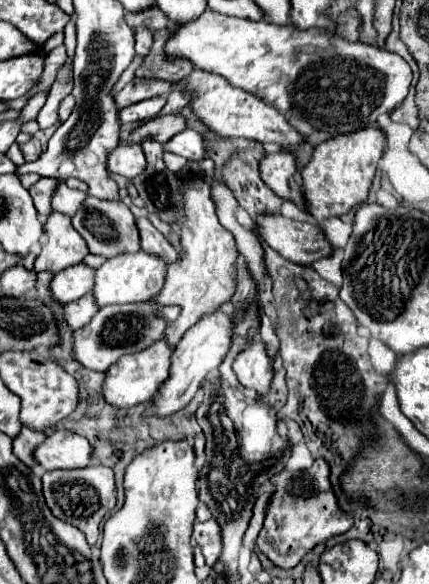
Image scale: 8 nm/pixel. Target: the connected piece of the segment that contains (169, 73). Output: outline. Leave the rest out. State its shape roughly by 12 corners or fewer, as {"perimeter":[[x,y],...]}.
{"perimeter":[[154,31],[150,55],[136,77],[176,83],[194,65],[186,59],[166,59],[162,45],[170,31]]}

